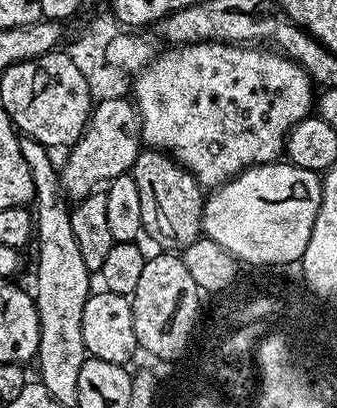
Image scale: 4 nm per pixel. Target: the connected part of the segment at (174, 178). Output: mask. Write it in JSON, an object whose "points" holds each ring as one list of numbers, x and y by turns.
{"points":[[148,147,138,153,131,172,139,187,144,232,150,233,161,247,169,251,184,251,198,241,203,233,203,189,192,173,168,153]]}

